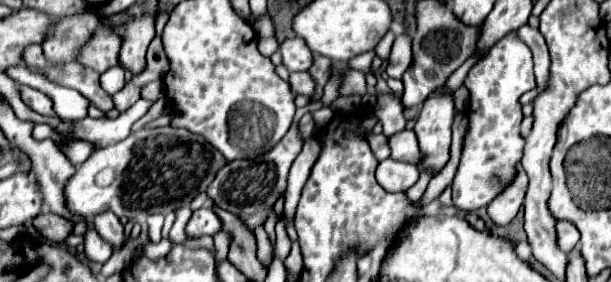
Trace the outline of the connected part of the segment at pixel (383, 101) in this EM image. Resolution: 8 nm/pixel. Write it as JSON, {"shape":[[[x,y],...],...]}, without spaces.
{"shape":[[[389,95],[381,97],[375,105],[375,115],[383,125],[383,135],[387,135],[387,137],[403,131],[407,125],[399,97],[389,97]]]}

